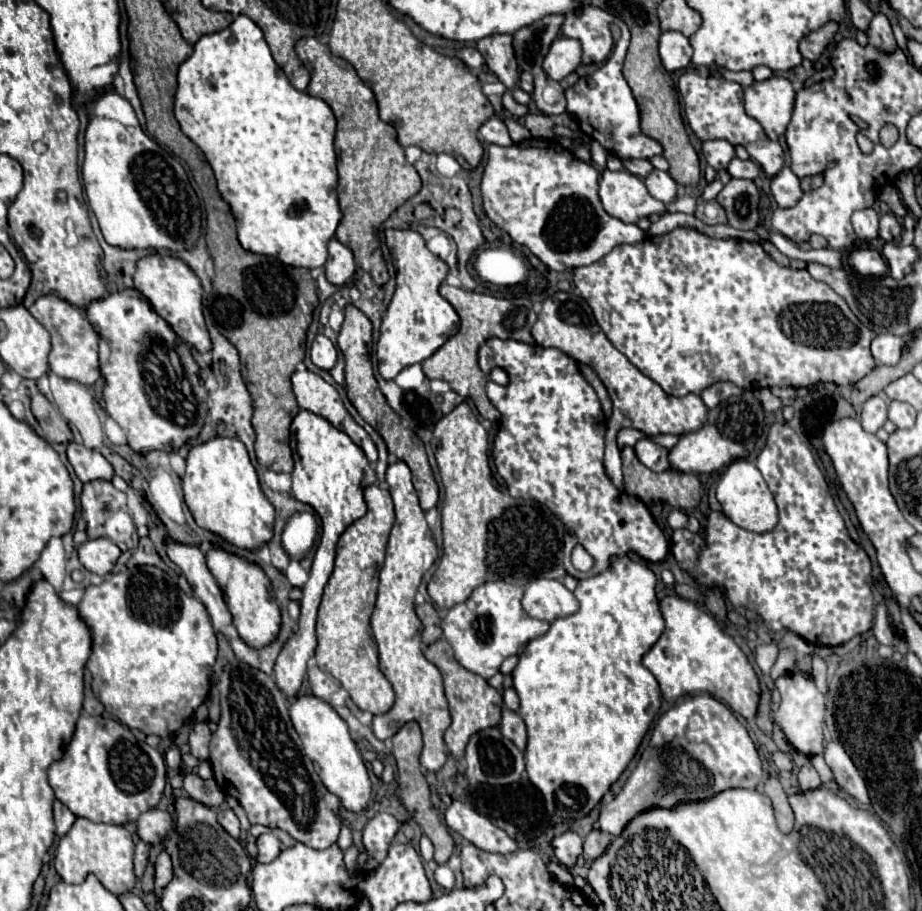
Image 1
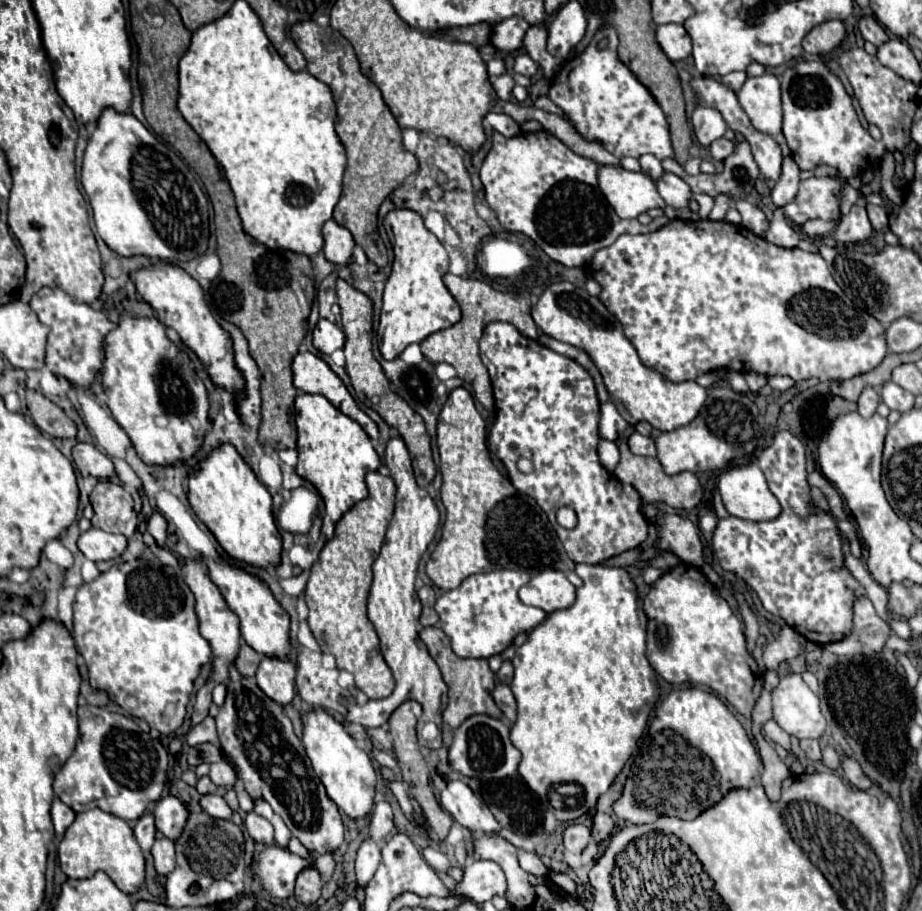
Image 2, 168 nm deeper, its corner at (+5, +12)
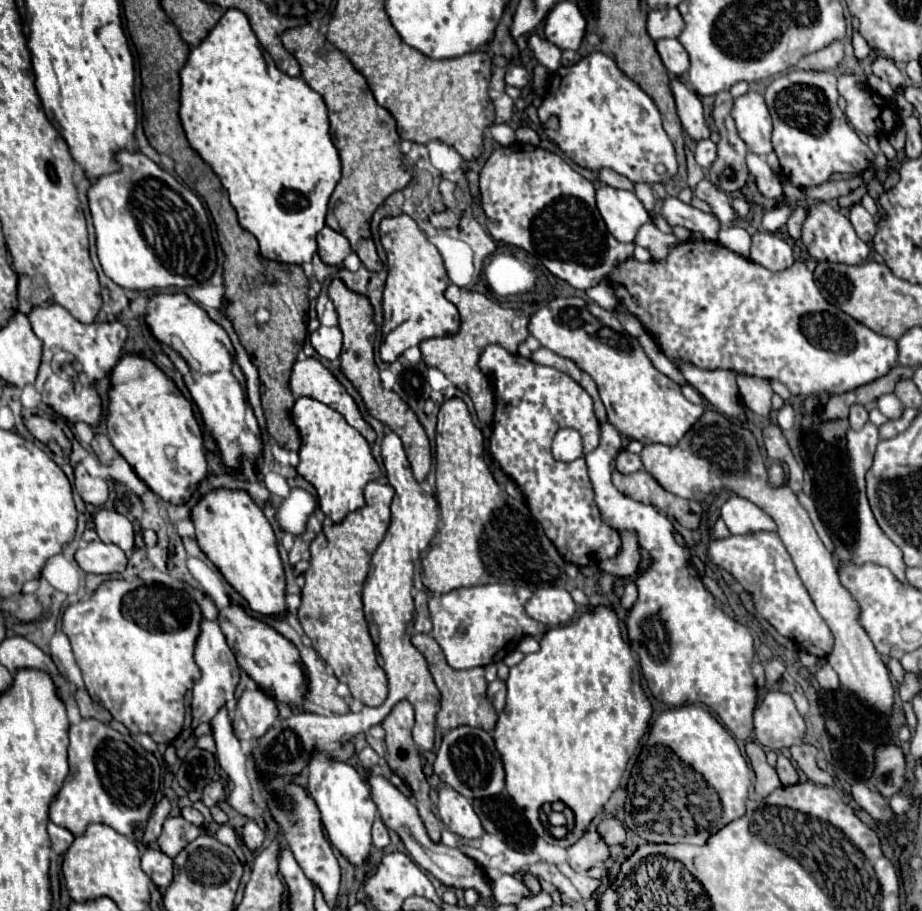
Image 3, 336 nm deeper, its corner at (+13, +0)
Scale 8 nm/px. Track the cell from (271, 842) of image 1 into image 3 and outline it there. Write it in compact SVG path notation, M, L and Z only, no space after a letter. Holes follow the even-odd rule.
M247 822L243 826L243 832L241 832L241 838L243 838L243 844L249 848L249 850L259 850L263 846L263 840L265 840L265 832L255 824L255 822Z

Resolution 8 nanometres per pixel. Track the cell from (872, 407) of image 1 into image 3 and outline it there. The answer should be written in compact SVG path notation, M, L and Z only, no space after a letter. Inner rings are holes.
M853 404L851 414L849 414L849 422L851 422L853 430L861 430L861 426L867 422L867 410L861 404Z

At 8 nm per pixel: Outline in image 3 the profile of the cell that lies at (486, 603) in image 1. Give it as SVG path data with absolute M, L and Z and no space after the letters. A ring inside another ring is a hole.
M504 582L457 588L447 594L433 594L429 600L433 622L431 634L445 652L447 664L455 670L467 670L501 662L525 636L541 636L547 628L541 622L529 618L523 608L529 598L529 588Z

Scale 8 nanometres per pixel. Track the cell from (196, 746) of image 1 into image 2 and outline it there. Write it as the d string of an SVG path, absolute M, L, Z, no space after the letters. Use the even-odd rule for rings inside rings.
M187 560L185 566L183 566L183 576L185 576L185 582L189 584L189 588L193 590L195 598L197 598L195 612L199 616L199 632L211 644L211 650L213 650L211 674L207 678L207 684L203 688L199 688L199 692L195 696L195 704L193 704L191 724L195 726L195 724L199 724L201 720L207 718L207 710L211 706L211 692L213 692L213 688L229 678L229 666L235 662L237 652L241 648L241 632L239 632L239 618L237 618L237 614L233 610L229 610L229 606L221 598L221 592L217 590L217 586L213 586L211 578L207 576L203 564L199 564L197 560Z

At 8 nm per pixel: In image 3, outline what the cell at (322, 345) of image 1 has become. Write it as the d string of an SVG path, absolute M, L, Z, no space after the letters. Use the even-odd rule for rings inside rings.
M319 326L311 336L311 346L325 360L335 360L341 354L341 332L337 326Z

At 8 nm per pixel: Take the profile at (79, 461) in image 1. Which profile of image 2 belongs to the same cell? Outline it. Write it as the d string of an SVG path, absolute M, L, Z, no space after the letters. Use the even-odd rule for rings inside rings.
M77 444L73 448L73 460L83 478L93 476L97 480L109 480L115 474L109 456L105 456L93 444Z

